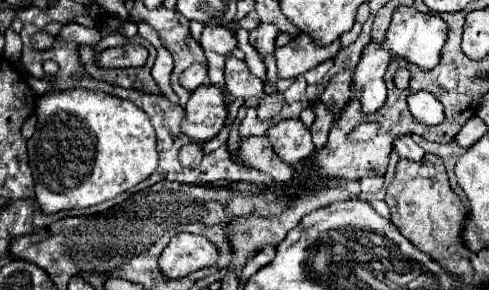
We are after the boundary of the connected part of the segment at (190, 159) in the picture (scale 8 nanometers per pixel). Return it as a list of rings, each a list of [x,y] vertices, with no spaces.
[[[195,143],[185,145],[185,147],[181,147],[181,151],[179,151],[179,161],[181,161],[183,167],[199,167],[201,157],[203,157],[203,151],[201,151],[201,147],[195,145]]]

